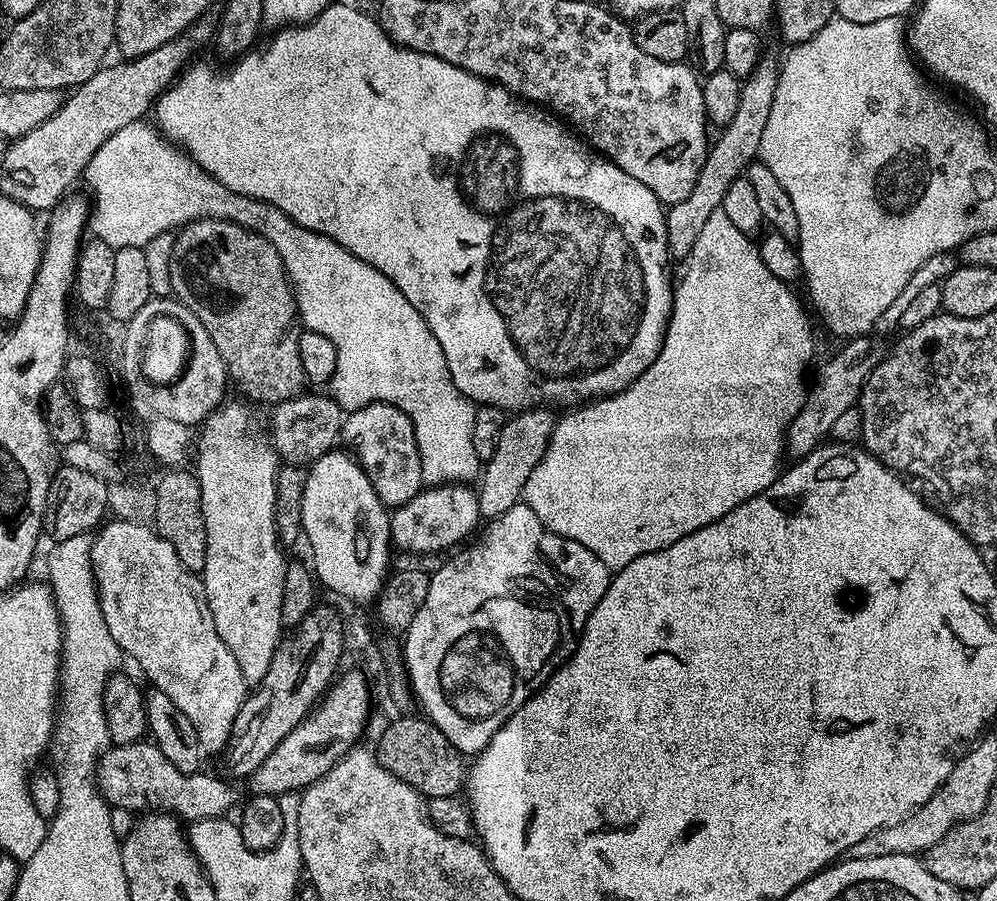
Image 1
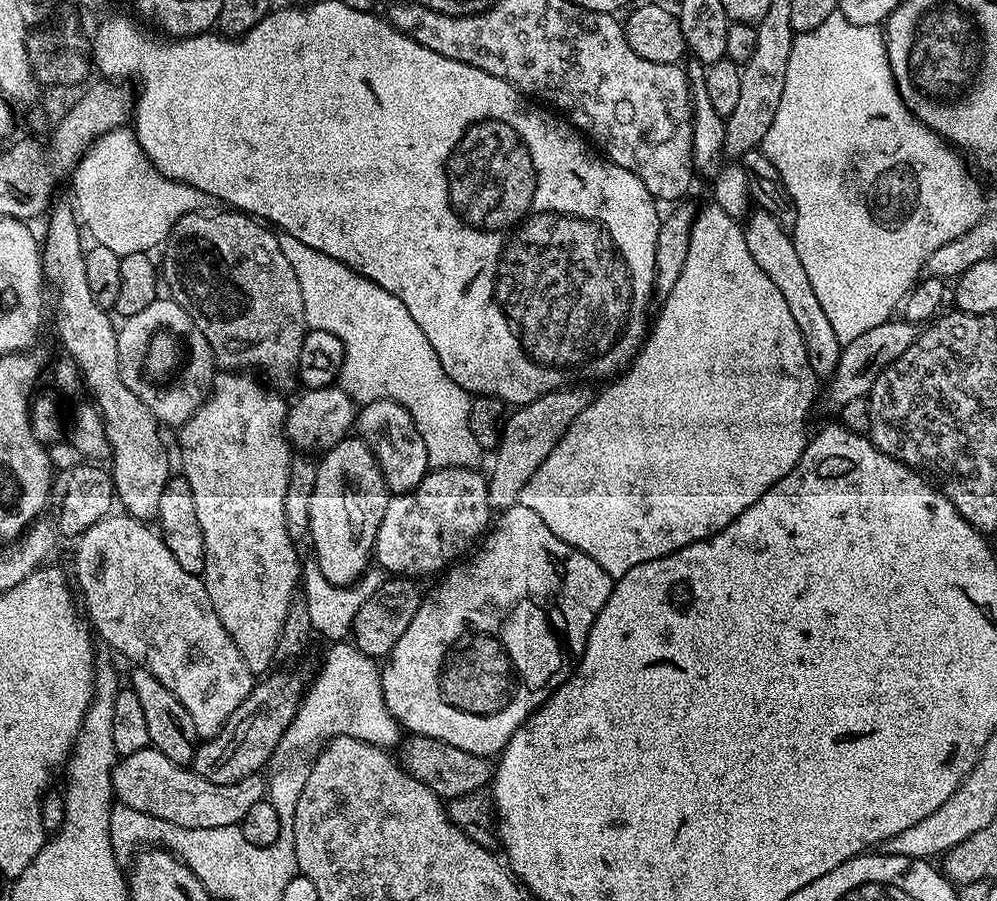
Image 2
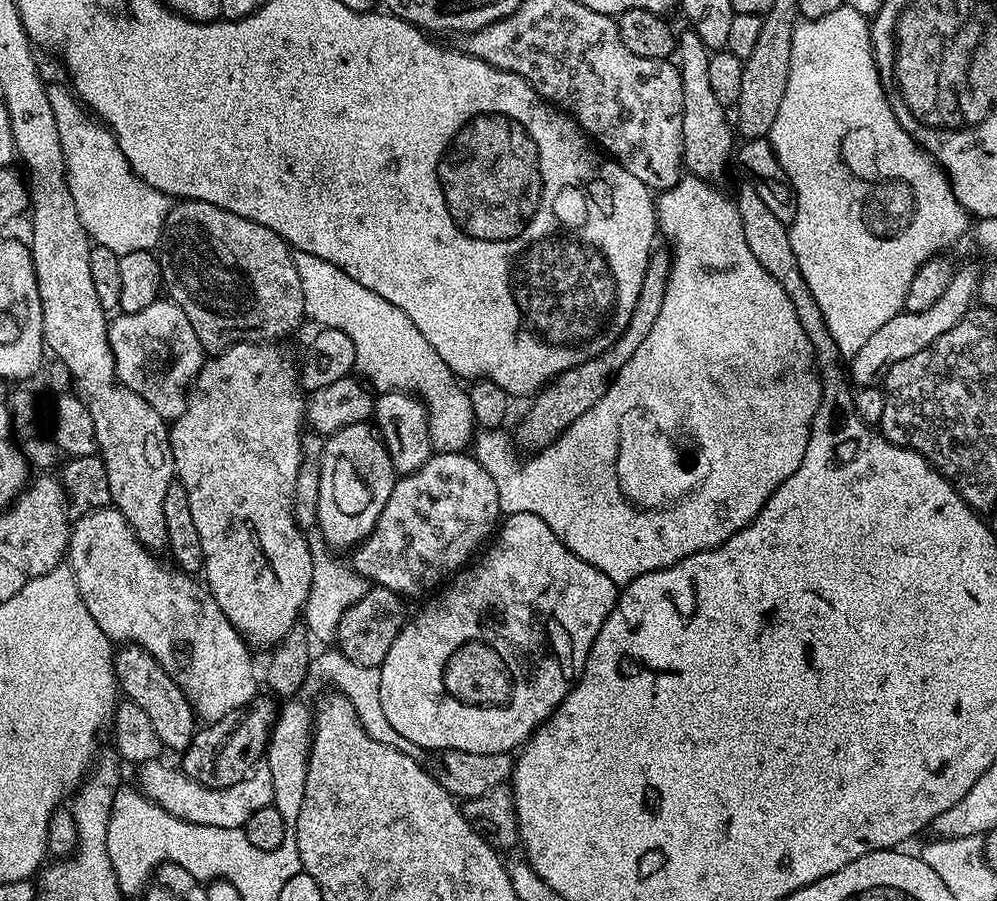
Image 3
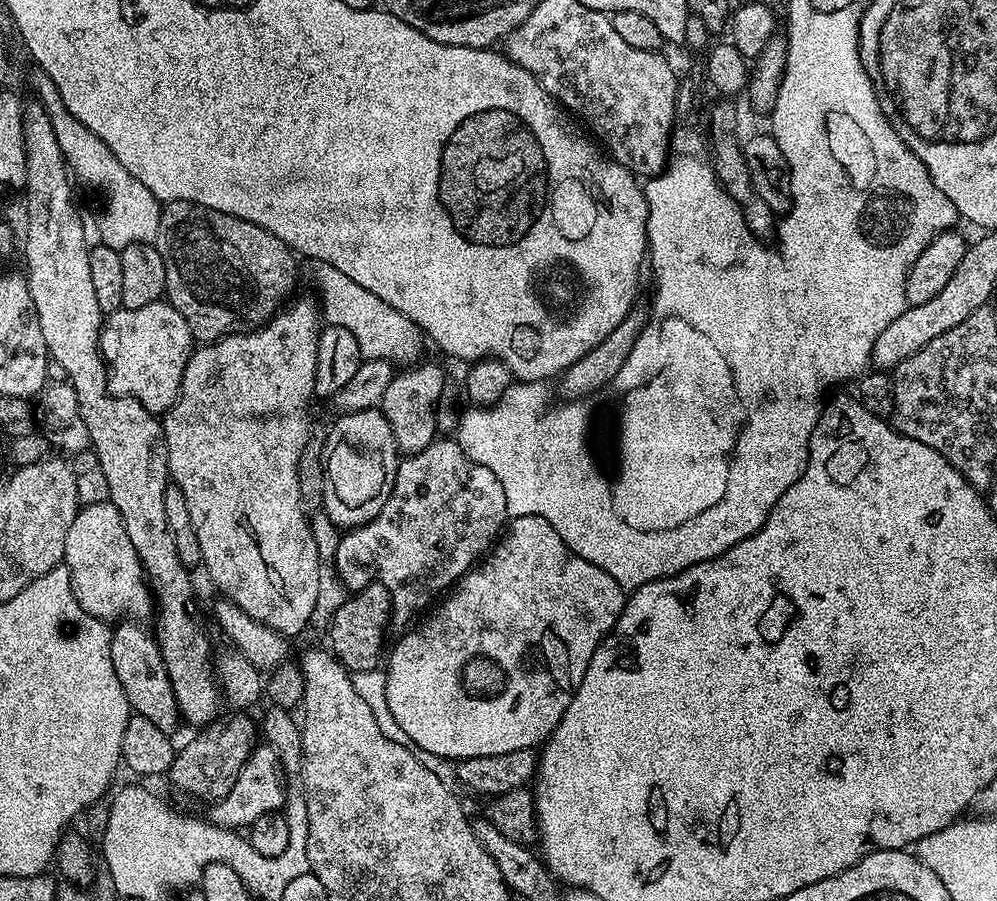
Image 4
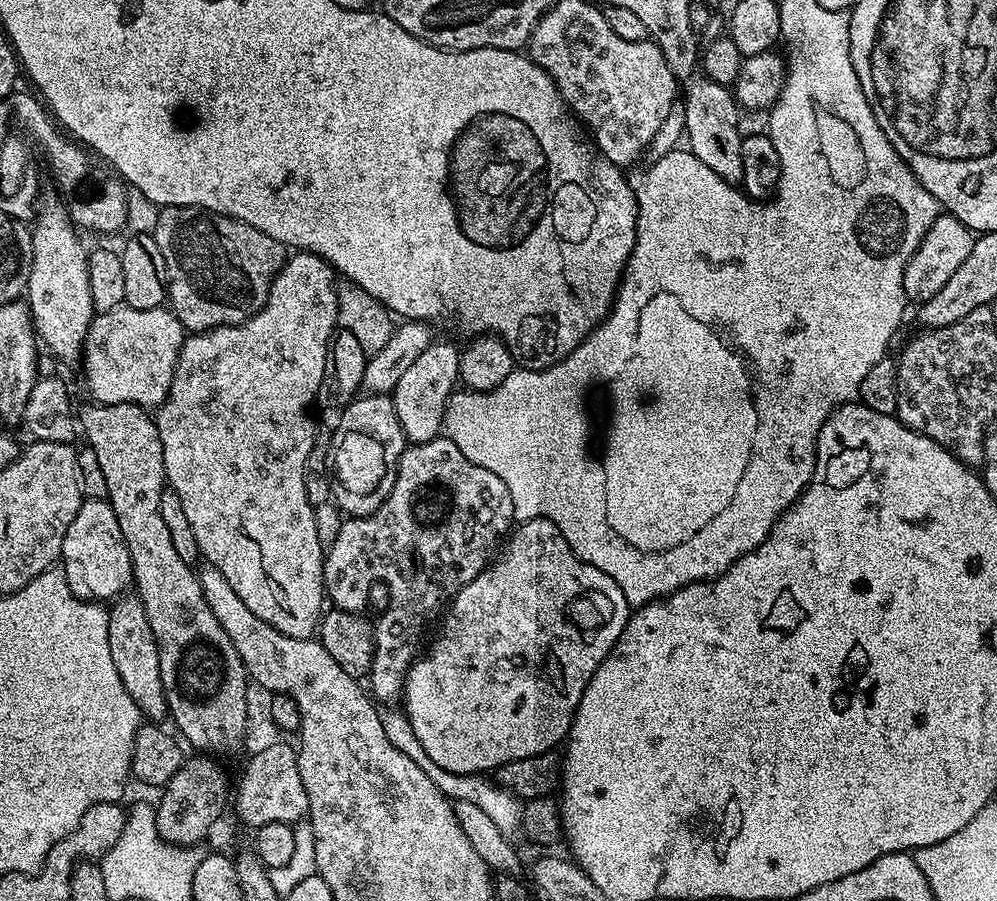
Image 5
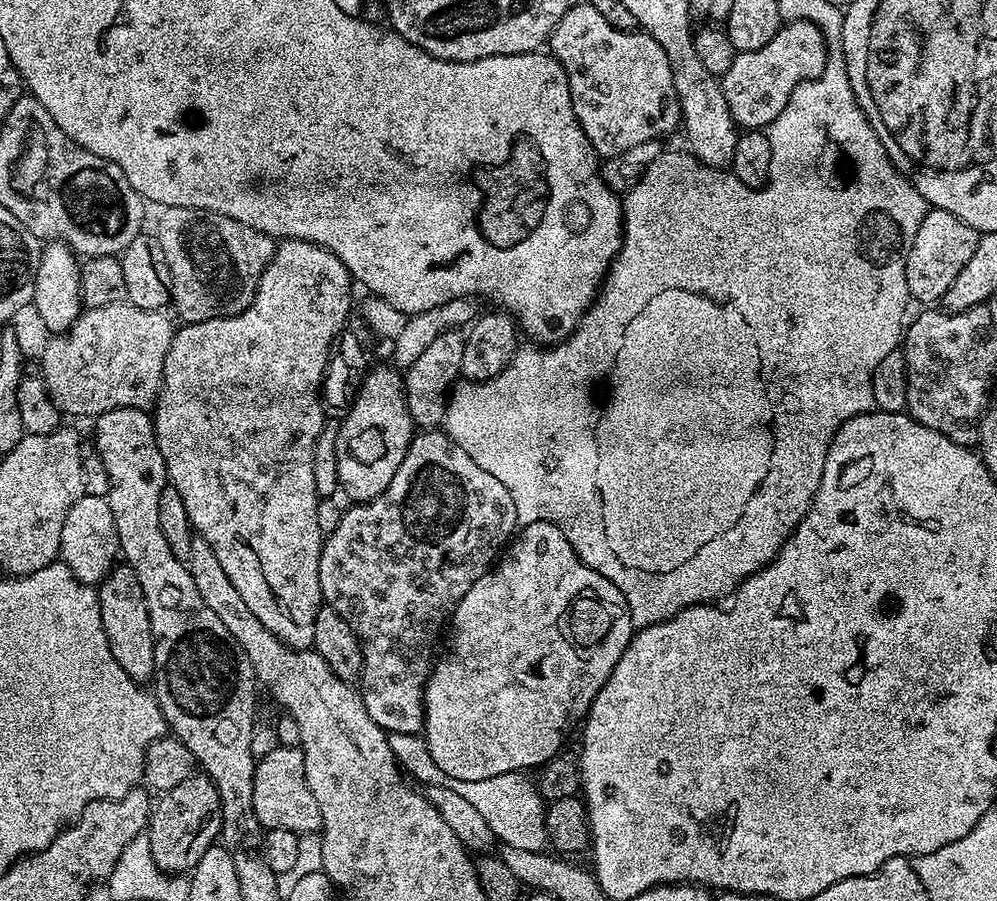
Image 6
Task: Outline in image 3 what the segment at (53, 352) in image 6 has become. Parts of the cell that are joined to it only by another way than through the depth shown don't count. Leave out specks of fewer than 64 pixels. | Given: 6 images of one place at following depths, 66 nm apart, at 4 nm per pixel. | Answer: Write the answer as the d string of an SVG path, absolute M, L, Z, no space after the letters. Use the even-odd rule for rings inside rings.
M161 298L146 306L146 310L120 314L115 319L108 325L108 341L114 354L116 379L134 390L134 394L146 398L146 402L150 402L150 406L158 410L161 418L169 422L177 420L186 410L188 391L195 385L196 376L202 370L206 359L202 342L198 342L198 334L194 334L194 326L190 326L190 318L182 314L182 310L172 299Z

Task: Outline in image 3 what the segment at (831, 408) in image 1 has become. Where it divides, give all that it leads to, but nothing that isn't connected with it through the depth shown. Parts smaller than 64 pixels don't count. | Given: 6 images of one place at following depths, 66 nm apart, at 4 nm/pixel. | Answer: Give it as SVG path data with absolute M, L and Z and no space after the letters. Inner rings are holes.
M964 262L964 264L955 269L950 278L950 286L946 286L938 302L934 302L927 310L918 312L899 312L894 318L890 318L890 322L886 322L875 332L867 342L862 342L862 350L858 350L850 357L850 380L853 385L861 388L874 388L881 383L882 374L888 369L893 368L898 362L903 362L905 358L911 358L913 354L918 354L918 350L926 350L926 346L930 346L930 342L934 342L934 338L942 338L942 334L946 334L946 330L950 330L950 326L954 326L958 322L962 322L962 318L967 312L972 311L974 301L976 300L976 287L980 281L981 269L975 268L975 263Z

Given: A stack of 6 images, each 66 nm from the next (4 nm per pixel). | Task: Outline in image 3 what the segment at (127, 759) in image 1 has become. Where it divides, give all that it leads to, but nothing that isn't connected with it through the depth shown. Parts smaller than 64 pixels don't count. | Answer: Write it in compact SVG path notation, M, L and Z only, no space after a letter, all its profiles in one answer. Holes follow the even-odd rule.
M158 759L139 765L138 788L145 798L152 800L162 810L174 814L174 818L182 818L182 822L240 830L250 818L250 814L254 814L254 810L269 807L274 801L274 778L266 762L257 764L249 775L242 778L242 782L234 782L234 786L225 788L202 786L191 780L182 770L177 770L175 767L172 769L170 765L164 763L163 759Z

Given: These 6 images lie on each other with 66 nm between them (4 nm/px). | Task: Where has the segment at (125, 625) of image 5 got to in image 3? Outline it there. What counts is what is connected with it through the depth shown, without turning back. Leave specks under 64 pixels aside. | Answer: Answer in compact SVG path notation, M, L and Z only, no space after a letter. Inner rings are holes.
M136 644L127 646L115 653L116 683L119 691L130 702L142 706L142 710L154 725L161 745L165 749L173 748L176 754L182 754L190 746L198 731L198 717L192 711L192 703L178 685L176 679L155 660L146 650Z

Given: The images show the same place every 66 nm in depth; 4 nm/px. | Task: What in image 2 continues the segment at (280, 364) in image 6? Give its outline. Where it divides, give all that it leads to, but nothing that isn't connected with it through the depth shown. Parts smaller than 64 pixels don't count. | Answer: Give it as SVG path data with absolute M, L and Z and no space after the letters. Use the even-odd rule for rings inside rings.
M220 370L213 376L212 387L208 389L203 402L200 403L200 409L178 428L178 432L180 432L179 471L186 478L186 482L190 482L190 490L194 494L194 510L198 514L198 526L202 526L202 538L206 550L202 579L206 586L206 594L210 594L210 602L214 602L214 614L218 614L222 626L226 626L226 634L230 634L234 646L238 646L238 654L242 654L246 666L254 674L267 673L273 667L271 664L277 659L276 647L279 644L286 614L293 604L294 597L298 592L298 585L302 580L302 559L300 560L299 554L296 553L298 544L297 541L290 538L286 526L286 490L292 477L294 455L293 449L288 443L288 436L284 432L284 423L288 417L288 405L289 401L279 391L273 390L267 383L257 379L255 375L244 370Z

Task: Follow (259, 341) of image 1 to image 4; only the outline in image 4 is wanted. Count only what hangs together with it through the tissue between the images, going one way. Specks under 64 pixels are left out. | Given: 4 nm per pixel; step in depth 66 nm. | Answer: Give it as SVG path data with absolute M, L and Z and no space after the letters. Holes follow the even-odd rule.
M185 200L171 201L161 211L154 243L158 254L162 254L162 266L166 266L164 290L167 303L174 305L178 314L186 318L193 341L200 344L210 344L223 336L267 324L285 307L296 288L297 257L288 244L282 242L282 238L274 238L270 230L262 230L262 226L254 226L254 222L246 222L237 216L222 214L222 210L210 210Z

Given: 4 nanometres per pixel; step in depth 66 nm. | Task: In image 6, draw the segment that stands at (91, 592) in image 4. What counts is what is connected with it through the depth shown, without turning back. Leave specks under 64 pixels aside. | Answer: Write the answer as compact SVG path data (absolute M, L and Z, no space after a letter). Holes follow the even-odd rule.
M83 495L70 506L66 522L62 522L62 542L59 559L84 584L99 585L116 567L120 556L118 530L114 526L114 514L107 499L102 496Z

